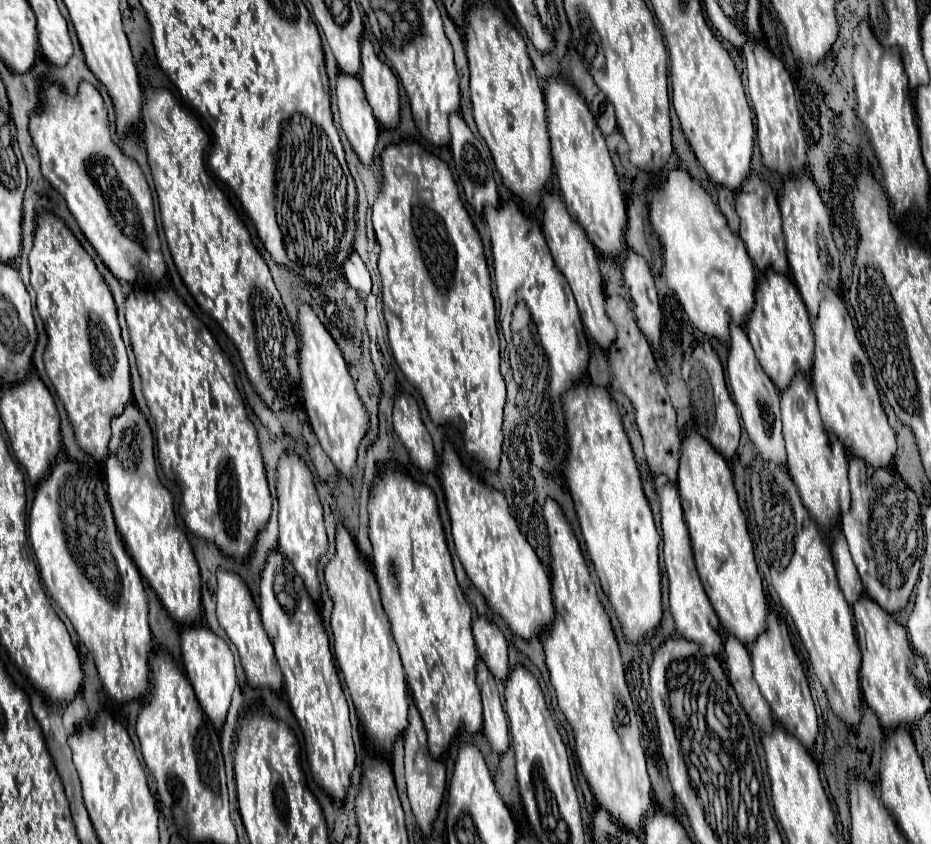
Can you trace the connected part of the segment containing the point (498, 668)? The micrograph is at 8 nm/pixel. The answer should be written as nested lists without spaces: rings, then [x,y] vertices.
[[[478,617],[472,623],[474,641],[478,647],[480,657],[486,661],[490,673],[494,673],[496,679],[508,677],[508,643],[504,639],[504,633],[488,621],[486,617]]]

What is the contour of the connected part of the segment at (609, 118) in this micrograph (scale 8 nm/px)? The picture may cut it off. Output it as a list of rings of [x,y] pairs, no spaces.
[[[602,103],[602,109],[600,109],[596,121],[598,121],[600,131],[604,135],[610,135],[616,129],[616,113],[614,113],[614,107],[610,103],[606,103],[606,105]]]

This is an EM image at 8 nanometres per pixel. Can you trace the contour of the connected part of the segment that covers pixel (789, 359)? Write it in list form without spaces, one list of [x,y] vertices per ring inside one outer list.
[[[768,269],[762,275],[762,283],[756,289],[756,305],[746,323],[746,333],[756,351],[762,369],[770,375],[778,389],[790,385],[796,371],[810,373],[814,357],[814,336],[806,305],[790,277]]]

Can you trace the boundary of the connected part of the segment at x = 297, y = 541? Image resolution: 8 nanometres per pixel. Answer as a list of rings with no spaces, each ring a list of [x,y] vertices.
[[[284,453],[280,457],[280,463],[276,467],[276,487],[278,487],[278,521],[280,521],[280,539],[278,539],[278,551],[286,555],[292,565],[296,567],[296,573],[304,579],[306,589],[314,601],[320,599],[320,583],[318,583],[318,561],[328,551],[328,537],[324,529],[324,517],[322,517],[322,505],[314,487],[312,473],[306,465],[306,461],[296,453]]]

